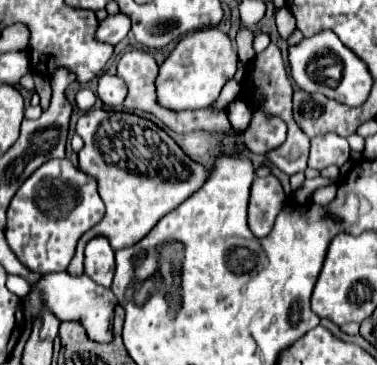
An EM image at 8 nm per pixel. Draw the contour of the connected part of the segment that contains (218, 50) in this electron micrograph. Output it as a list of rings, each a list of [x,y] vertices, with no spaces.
[[[202,28],[186,34],[168,58],[160,64],[156,76],[156,100],[162,108],[172,112],[198,110],[216,102],[222,86],[236,72],[238,56],[230,44],[230,38],[216,28]]]

